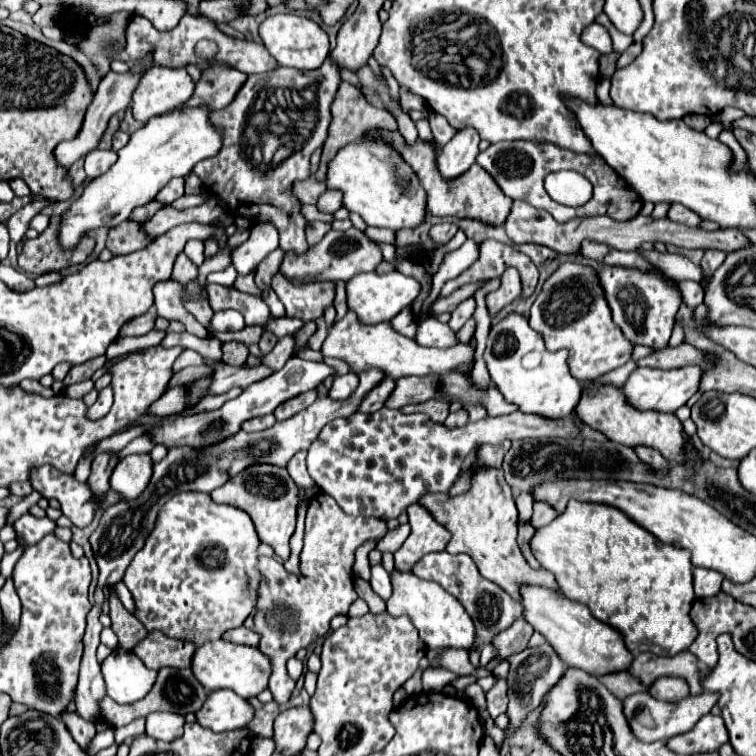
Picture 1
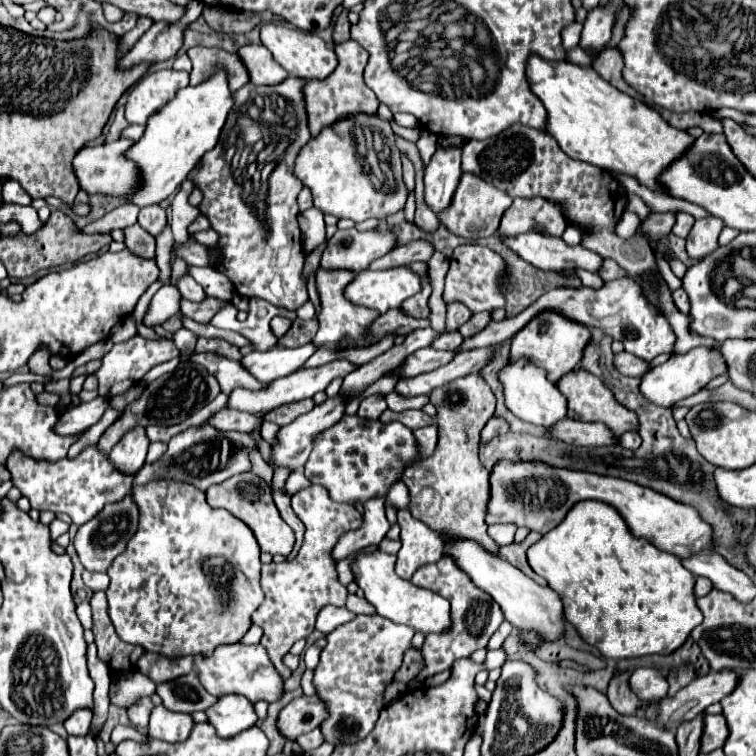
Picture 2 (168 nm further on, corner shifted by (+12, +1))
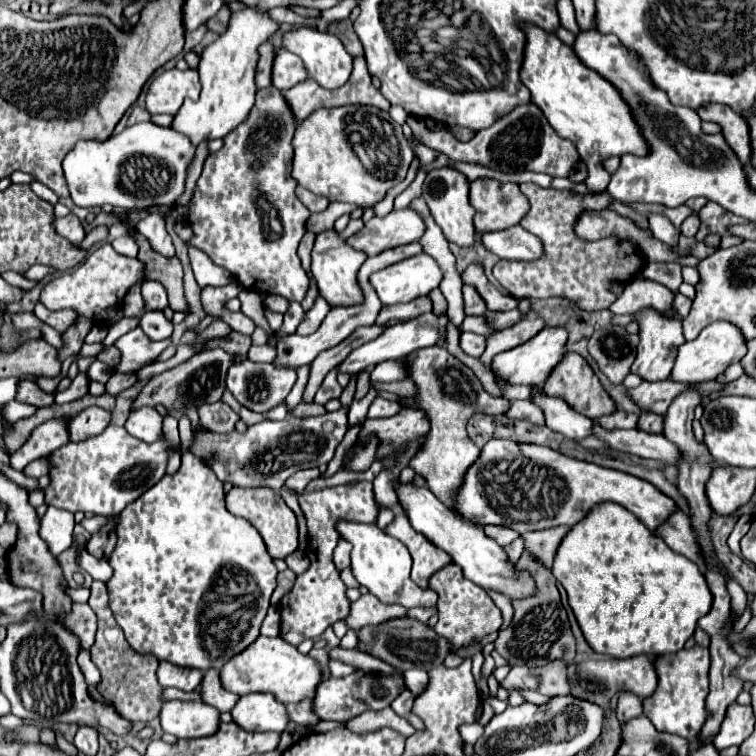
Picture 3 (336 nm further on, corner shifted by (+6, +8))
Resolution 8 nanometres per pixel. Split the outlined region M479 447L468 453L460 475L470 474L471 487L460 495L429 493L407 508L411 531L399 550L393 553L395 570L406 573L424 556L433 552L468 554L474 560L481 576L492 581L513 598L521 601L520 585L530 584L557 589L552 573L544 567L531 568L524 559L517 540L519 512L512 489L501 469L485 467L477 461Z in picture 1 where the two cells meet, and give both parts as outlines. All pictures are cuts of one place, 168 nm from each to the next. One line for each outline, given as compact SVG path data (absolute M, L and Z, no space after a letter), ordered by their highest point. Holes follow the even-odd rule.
M479 447L473 448L461 467L460 475L470 474L471 487L466 492L457 496L442 492L429 493L421 496L417 503L428 510L438 524L449 530L451 540L446 551L453 555L468 554L474 560L481 576L498 584L514 601L521 601L521 584L557 589L552 573L548 573L544 567L531 568L516 542L519 527L516 494L507 484L503 471L482 466L477 461L477 453Z
M420 503L410 504L407 512L410 534L401 548L393 553L395 570L403 573L412 571L422 557L433 552L446 551L451 540L449 530L438 524Z

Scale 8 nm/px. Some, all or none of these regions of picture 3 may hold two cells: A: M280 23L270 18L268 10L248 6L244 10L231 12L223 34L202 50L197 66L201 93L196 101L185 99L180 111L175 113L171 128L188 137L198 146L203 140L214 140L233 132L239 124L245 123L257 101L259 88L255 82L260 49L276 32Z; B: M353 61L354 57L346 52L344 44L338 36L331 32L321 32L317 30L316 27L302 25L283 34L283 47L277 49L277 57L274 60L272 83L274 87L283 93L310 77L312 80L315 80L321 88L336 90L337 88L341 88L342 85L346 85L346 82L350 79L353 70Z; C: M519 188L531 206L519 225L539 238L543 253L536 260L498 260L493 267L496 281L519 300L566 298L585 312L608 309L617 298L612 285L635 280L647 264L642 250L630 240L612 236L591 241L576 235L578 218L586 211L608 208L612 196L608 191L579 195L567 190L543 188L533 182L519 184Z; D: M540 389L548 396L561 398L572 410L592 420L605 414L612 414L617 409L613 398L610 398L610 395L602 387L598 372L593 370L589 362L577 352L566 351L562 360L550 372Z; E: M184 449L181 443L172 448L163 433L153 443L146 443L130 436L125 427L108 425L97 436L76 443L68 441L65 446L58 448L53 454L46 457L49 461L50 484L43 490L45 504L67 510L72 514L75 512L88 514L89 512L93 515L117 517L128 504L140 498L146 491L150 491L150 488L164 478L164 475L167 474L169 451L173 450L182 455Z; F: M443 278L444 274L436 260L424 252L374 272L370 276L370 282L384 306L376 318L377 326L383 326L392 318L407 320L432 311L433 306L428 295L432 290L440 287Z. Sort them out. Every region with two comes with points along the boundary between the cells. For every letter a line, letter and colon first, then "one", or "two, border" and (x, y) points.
A: one
B: two, border (283, 47), (299, 57), (309, 76)
C: one
D: one
E: one
F: two, border (427, 296), (418, 296), (409, 302), (384, 306)

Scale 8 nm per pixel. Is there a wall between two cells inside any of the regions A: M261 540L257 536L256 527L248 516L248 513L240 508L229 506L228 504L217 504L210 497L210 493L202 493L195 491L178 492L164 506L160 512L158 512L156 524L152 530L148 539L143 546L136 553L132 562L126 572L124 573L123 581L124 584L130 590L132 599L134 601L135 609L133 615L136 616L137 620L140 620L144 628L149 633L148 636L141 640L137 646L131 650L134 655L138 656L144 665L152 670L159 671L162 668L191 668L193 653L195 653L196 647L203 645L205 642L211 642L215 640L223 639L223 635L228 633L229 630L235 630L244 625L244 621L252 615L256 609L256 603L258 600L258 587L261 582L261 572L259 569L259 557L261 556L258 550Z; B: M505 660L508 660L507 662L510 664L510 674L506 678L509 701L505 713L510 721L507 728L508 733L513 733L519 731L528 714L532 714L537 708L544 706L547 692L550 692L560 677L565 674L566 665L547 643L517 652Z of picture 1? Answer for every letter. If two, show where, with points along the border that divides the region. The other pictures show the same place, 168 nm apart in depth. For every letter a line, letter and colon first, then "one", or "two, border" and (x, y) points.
A: two, border (148, 632), (160, 631), (174, 639), (191, 641), (196, 646)
B: one

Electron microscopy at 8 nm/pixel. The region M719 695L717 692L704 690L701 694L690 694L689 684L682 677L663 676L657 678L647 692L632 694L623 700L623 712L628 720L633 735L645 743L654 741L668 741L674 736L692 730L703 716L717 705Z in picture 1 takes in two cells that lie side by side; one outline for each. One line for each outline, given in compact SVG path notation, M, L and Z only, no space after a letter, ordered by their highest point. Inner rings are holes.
M663 676L657 678L648 689L649 694L668 703L680 702L690 695L689 684L682 677Z
M705 689L704 692L696 696L690 694L684 700L680 700L680 702L668 703L656 700L647 690L647 692L635 693L632 696L625 697L625 700L623 700L623 712L633 735L638 740L645 743L661 740L668 741L674 736L679 736L679 734L692 730L699 723L700 718L707 716L710 710L717 705L718 699L719 695L717 692L710 692Z

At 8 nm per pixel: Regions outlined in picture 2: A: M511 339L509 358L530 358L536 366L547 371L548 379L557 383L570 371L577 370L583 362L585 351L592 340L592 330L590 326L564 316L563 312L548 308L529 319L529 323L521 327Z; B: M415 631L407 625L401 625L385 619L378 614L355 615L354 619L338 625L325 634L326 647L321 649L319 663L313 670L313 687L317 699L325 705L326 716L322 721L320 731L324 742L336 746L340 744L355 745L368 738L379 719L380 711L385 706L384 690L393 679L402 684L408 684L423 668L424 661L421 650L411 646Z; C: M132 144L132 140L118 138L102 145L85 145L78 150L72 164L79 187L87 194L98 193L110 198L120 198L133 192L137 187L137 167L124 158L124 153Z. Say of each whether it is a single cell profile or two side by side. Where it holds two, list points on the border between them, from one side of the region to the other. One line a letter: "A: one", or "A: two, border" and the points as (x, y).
A: one
B: two, border (410, 645), (403, 654), (399, 668), (394, 673), (396, 678)
C: one

